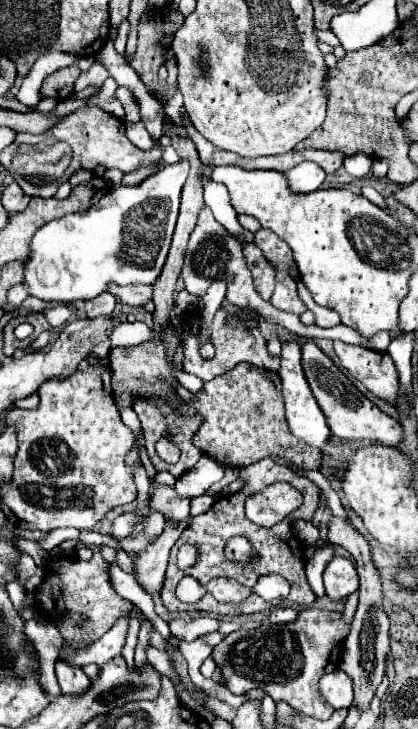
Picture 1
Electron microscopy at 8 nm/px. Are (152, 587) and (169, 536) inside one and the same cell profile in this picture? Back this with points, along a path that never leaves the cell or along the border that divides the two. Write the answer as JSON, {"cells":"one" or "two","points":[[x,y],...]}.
{"cells":"one","points":[[160,562]]}

